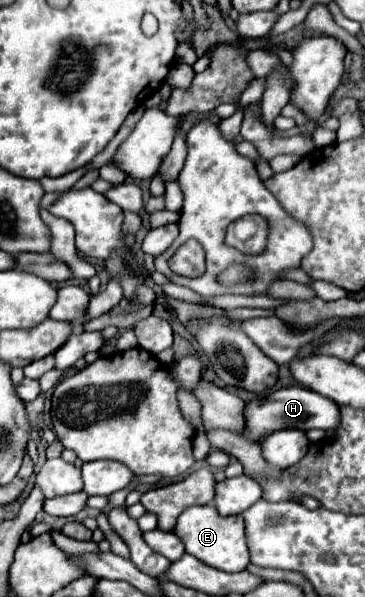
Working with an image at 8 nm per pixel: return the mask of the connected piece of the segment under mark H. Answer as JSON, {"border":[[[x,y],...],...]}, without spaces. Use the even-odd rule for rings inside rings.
{"border":[[[293,385],[293,387],[283,387],[279,391],[271,391],[265,397],[255,397],[247,401],[245,411],[243,411],[243,421],[245,421],[243,435],[253,441],[259,441],[281,429],[299,429],[299,431],[325,429],[329,431],[339,425],[339,405],[319,393]]]}

